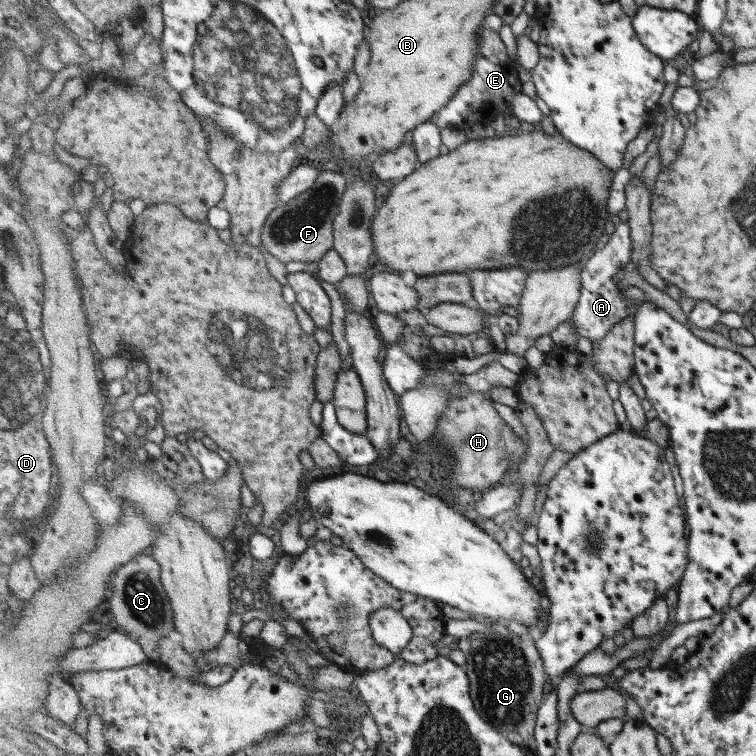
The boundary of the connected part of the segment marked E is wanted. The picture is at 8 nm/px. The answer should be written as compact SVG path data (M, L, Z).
M487 25L479 31L479 44L481 53L475 57L473 77L459 87L455 97L432 118L442 130L449 127L465 130L475 124L489 124L495 116L514 115L513 98L521 92L521 80L517 72L518 61L509 56L507 46L497 31L489 29Z

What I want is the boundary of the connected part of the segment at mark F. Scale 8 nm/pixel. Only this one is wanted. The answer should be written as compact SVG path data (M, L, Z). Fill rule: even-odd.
M321 170L312 190L307 190L295 200L278 206L267 219L262 230L262 245L281 263L301 262L317 263L329 250L334 249L333 222L339 212L340 198L349 190L350 185L345 176Z

